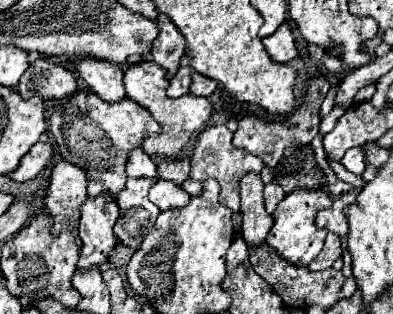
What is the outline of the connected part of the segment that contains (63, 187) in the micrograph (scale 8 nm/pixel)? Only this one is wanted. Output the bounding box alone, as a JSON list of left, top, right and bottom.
[44,160,88,234]

